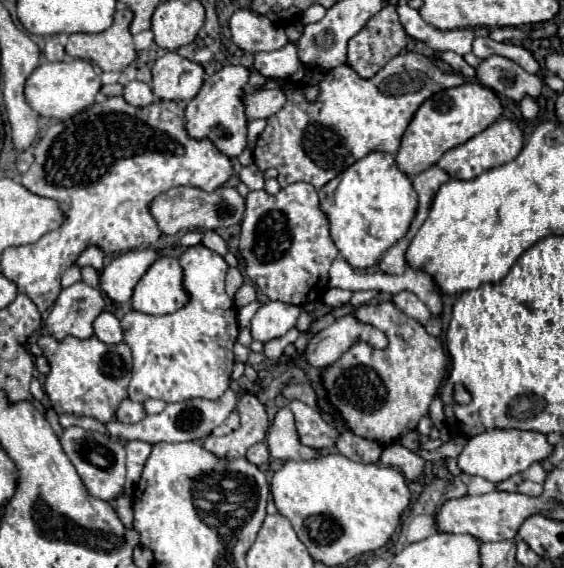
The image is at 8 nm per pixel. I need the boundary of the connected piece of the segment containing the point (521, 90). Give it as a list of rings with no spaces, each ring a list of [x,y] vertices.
[[[490,56],[482,60],[476,68],[476,80],[494,90],[498,96],[506,96],[514,102],[520,102],[526,96],[538,100],[542,92],[542,76],[526,72],[504,56]]]

